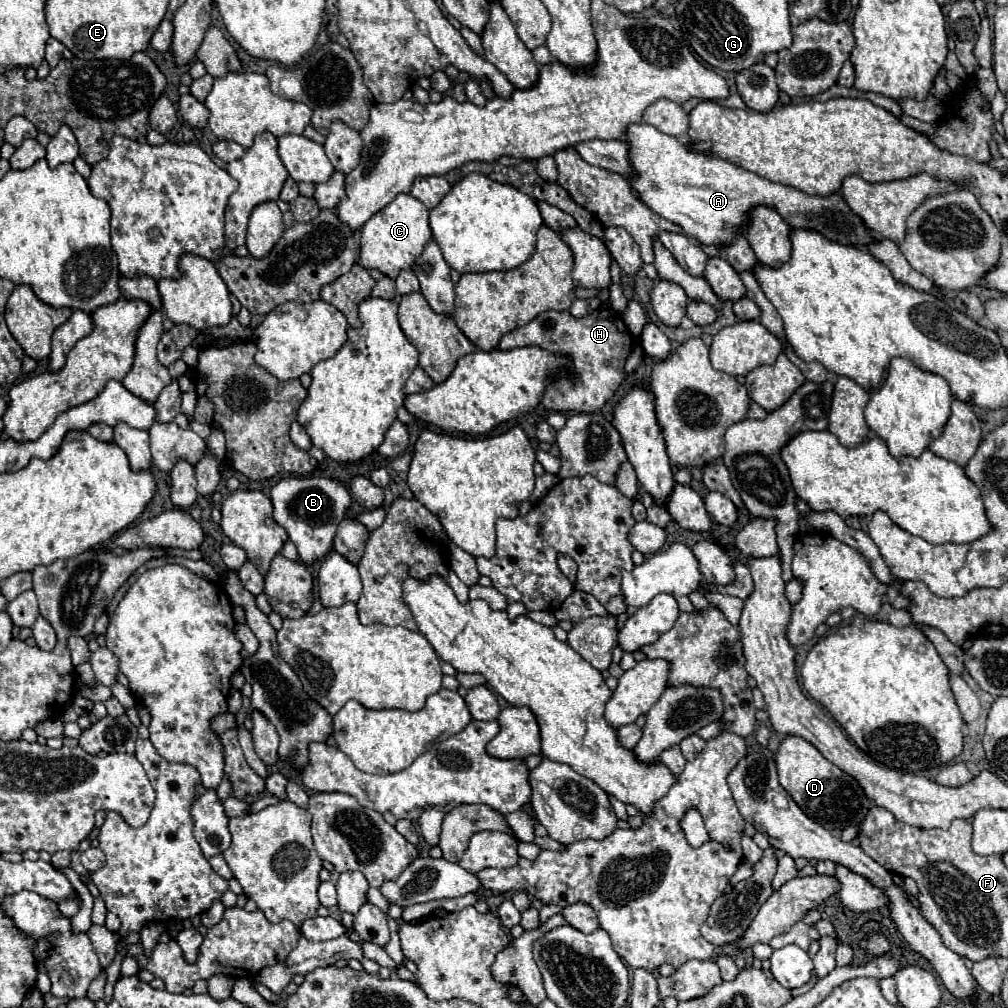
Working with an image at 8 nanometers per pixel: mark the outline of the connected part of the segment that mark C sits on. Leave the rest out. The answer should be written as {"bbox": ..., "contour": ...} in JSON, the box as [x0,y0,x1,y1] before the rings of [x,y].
{"bbox":[360,194,432,278],"contour":[[[398,194],[388,206],[376,212],[360,230],[360,264],[364,268],[376,268],[382,274],[396,278],[400,270],[410,268],[414,260],[422,254],[426,242],[432,238],[432,230],[428,224],[430,210],[410,194]]]}

